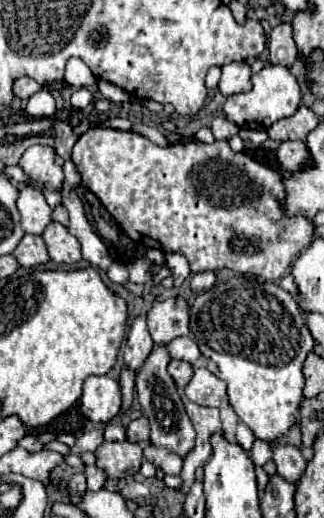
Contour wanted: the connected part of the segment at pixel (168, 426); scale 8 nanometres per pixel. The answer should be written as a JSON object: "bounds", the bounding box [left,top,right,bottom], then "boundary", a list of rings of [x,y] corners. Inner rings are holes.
{"bounds":[136,345,196,457],"boundary":[[[154,345],[152,353],[144,361],[144,365],[136,371],[136,391],[138,391],[140,405],[142,405],[142,413],[150,421],[150,429],[152,429],[150,441],[158,447],[166,447],[166,449],[184,457],[194,447],[196,433],[194,433],[194,427],[192,427],[192,423],[184,411],[176,383],[172,381],[172,377],[168,373],[170,361],[172,361],[172,357],[168,353],[168,347],[166,345]]]}

